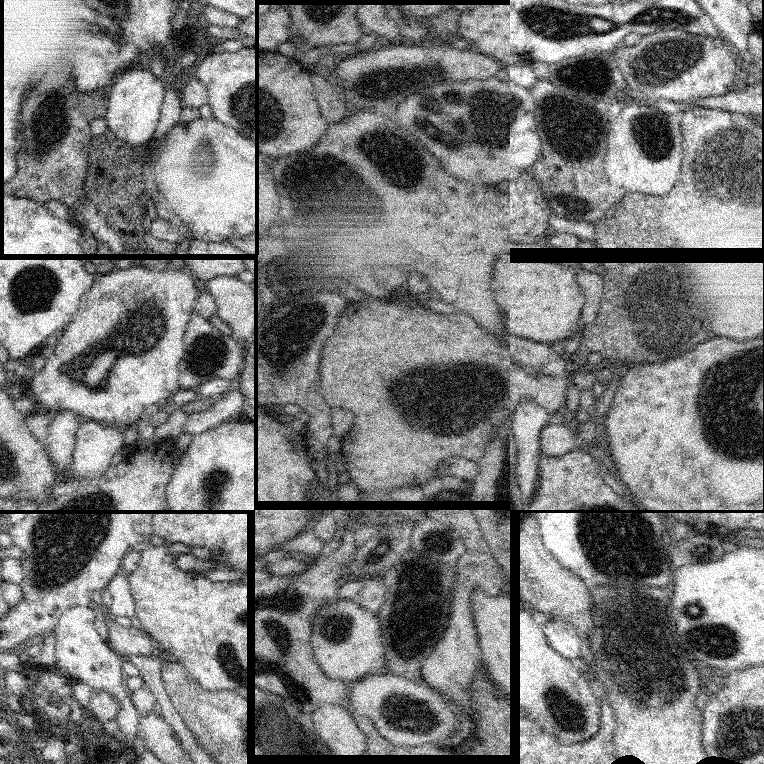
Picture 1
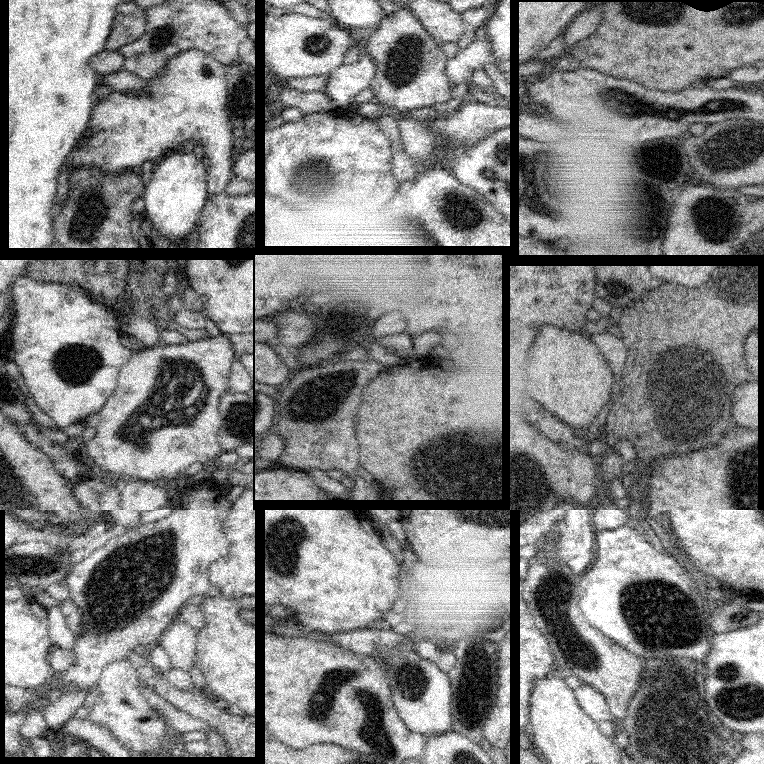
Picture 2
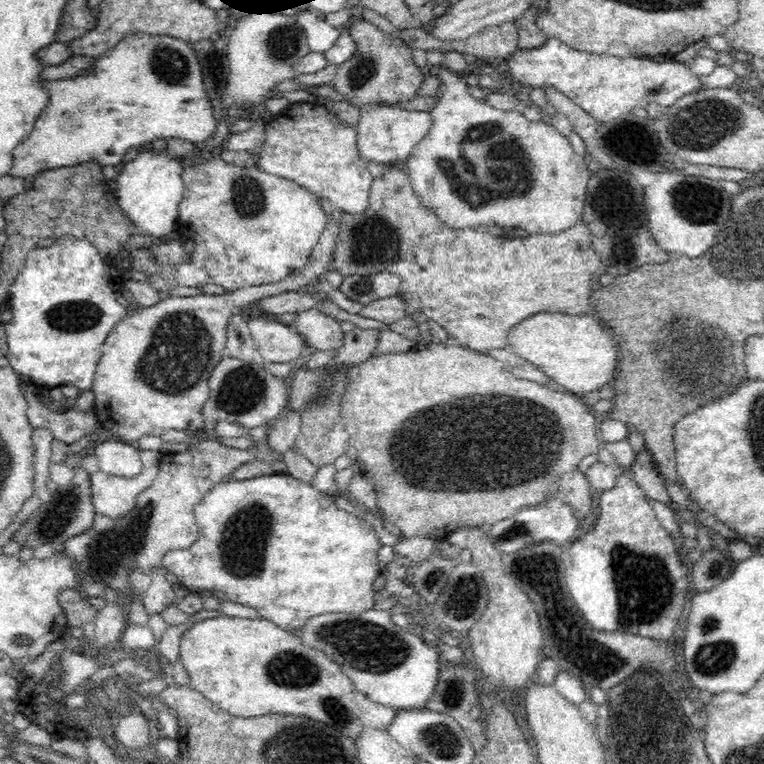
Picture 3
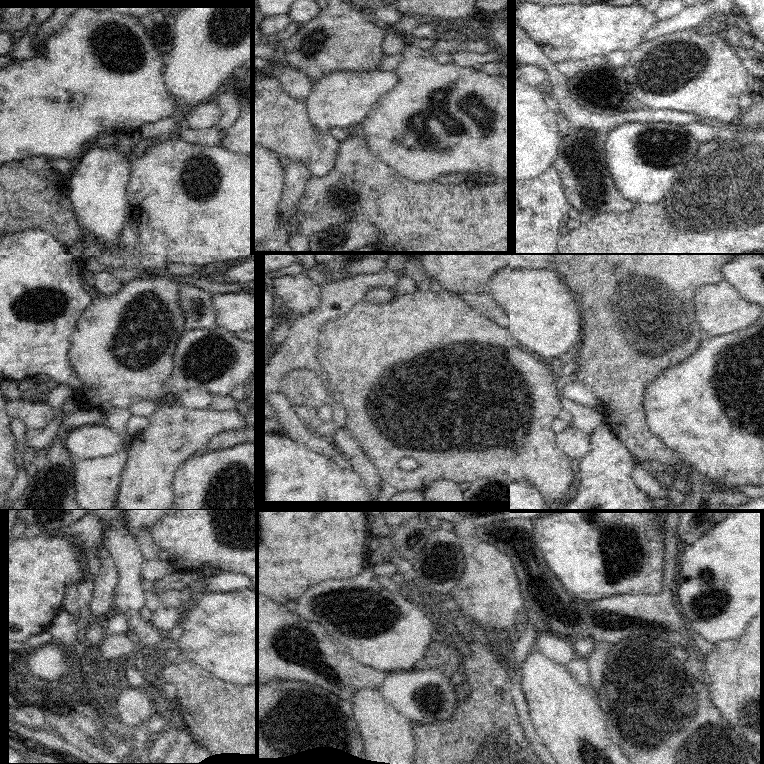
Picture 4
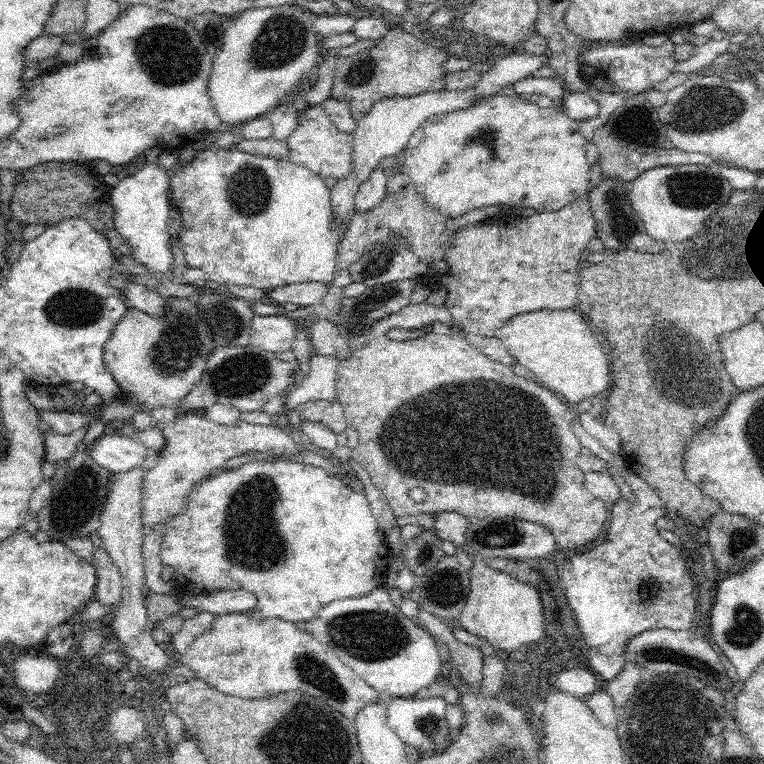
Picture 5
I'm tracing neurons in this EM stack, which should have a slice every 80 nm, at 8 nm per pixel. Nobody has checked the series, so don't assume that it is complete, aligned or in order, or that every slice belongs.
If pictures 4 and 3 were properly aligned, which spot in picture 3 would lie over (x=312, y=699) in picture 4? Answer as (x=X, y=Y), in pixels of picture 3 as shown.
(x=309, y=725)

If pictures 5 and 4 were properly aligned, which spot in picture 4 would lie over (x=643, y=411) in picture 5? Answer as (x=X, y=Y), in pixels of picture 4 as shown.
(x=615, y=367)

